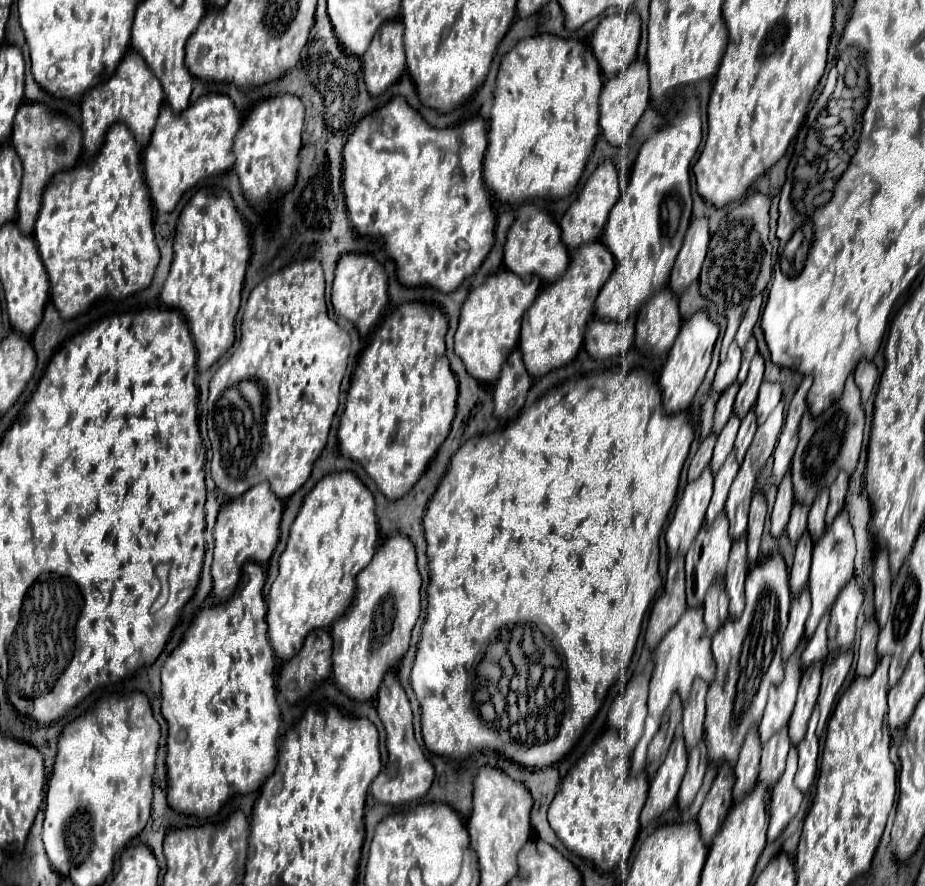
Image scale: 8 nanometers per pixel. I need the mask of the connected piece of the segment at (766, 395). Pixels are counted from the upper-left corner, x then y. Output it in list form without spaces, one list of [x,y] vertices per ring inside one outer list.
[[[764,381],[758,393],[758,401],[756,401],[756,417],[758,417],[758,425],[762,425],[766,421],[766,417],[774,411],[774,407],[780,403],[782,399],[782,387],[780,383],[768,383]]]

